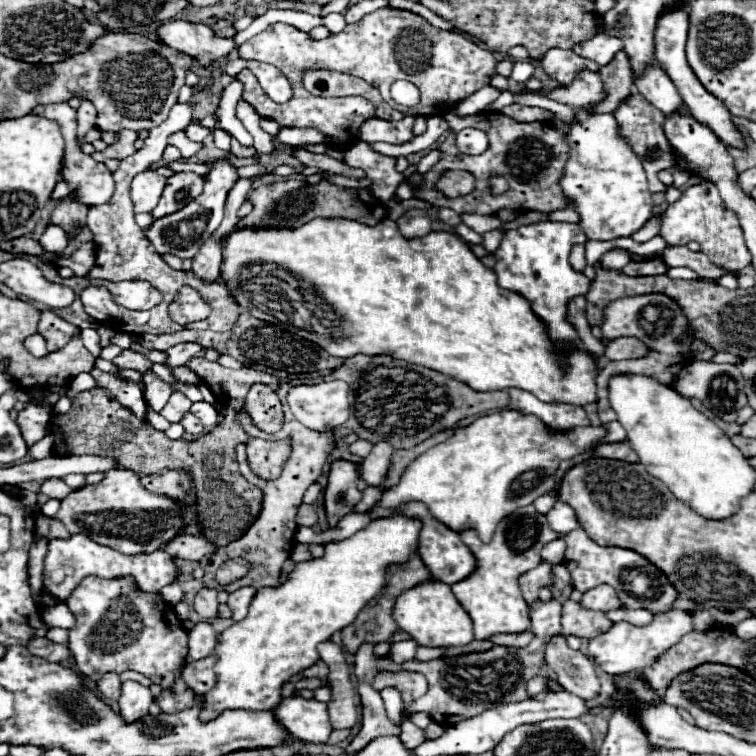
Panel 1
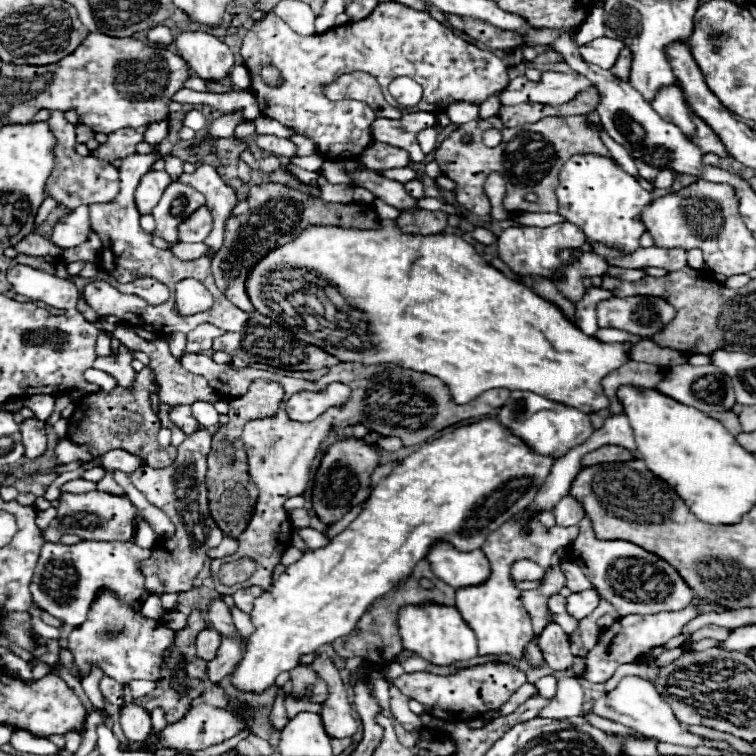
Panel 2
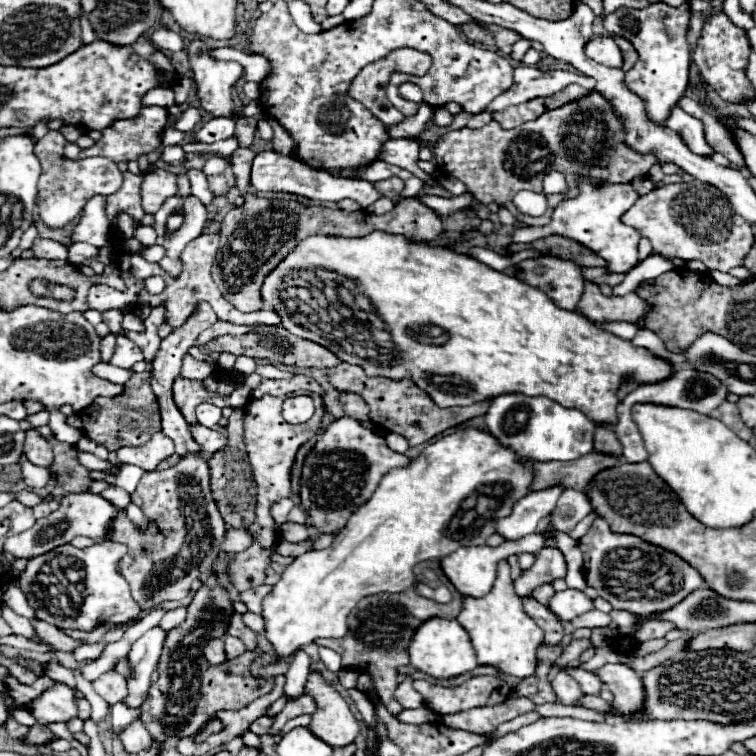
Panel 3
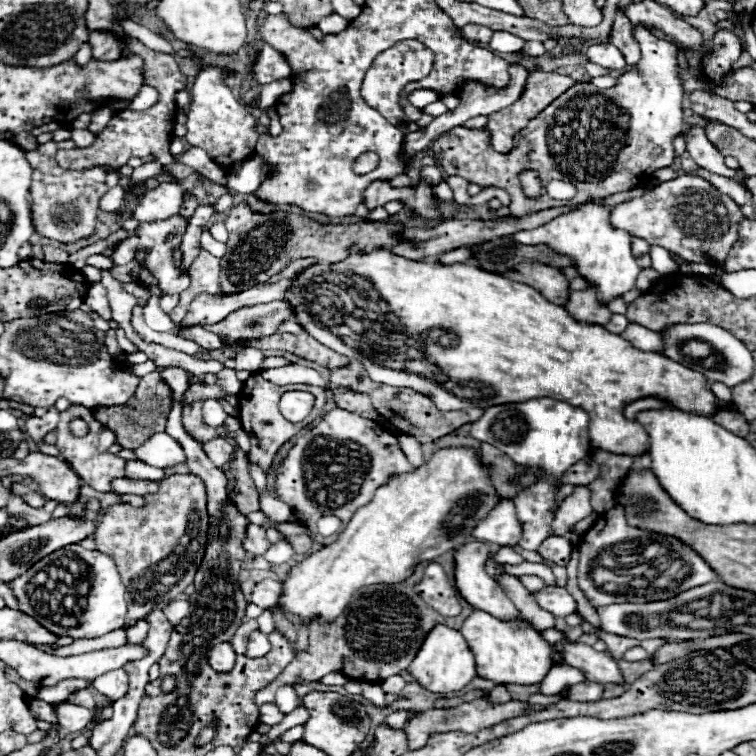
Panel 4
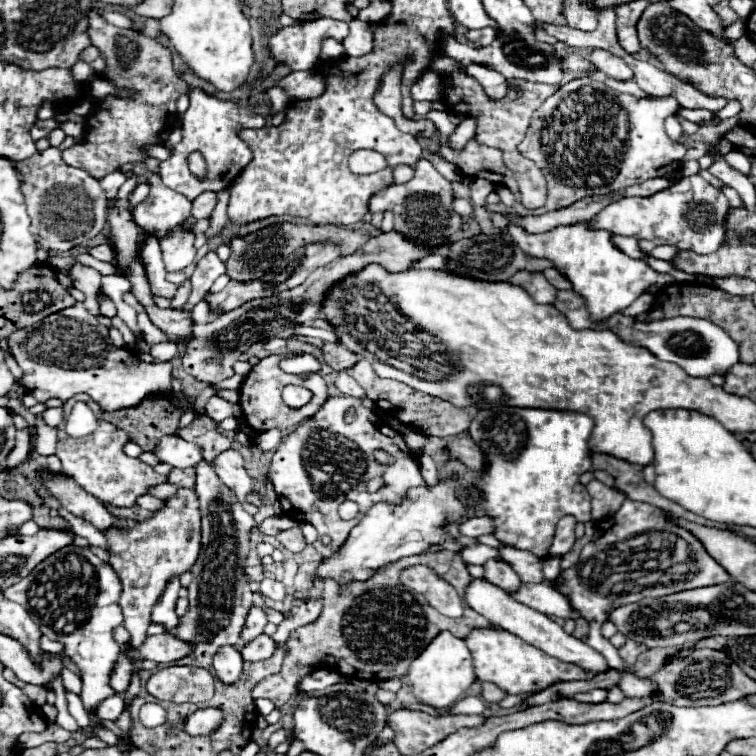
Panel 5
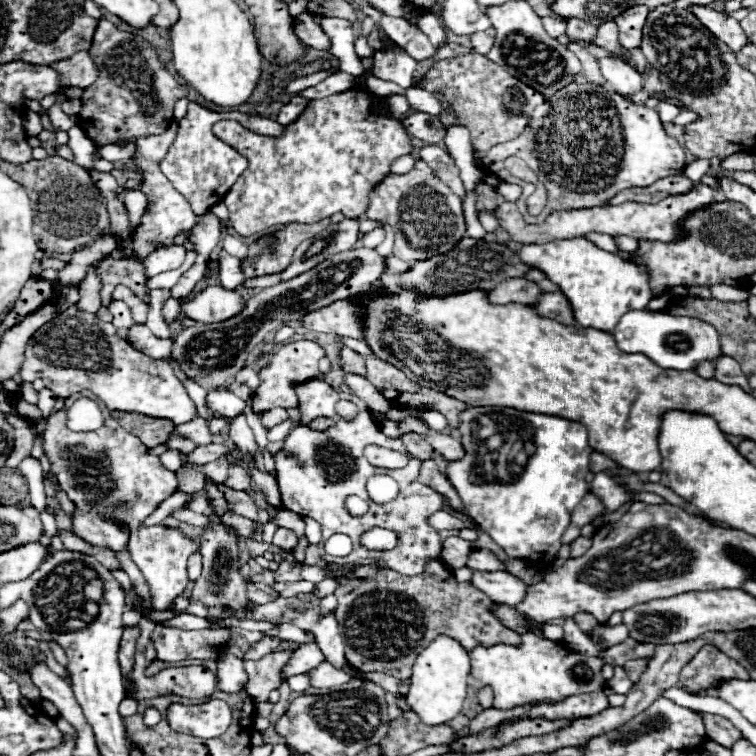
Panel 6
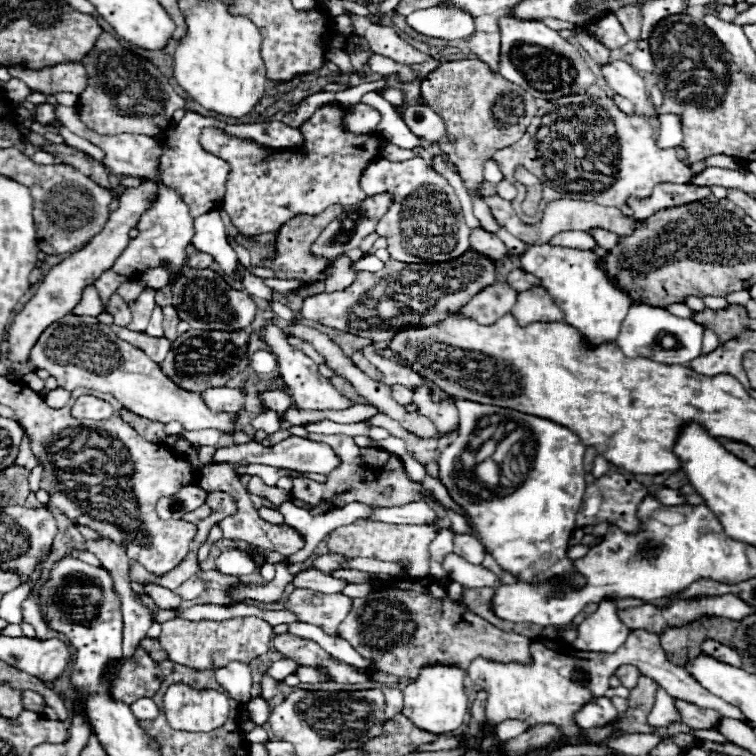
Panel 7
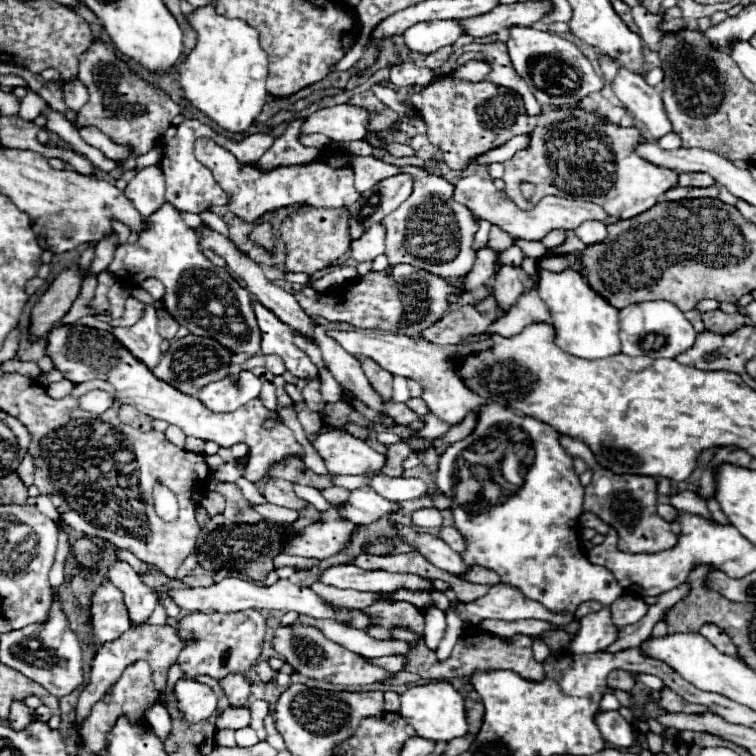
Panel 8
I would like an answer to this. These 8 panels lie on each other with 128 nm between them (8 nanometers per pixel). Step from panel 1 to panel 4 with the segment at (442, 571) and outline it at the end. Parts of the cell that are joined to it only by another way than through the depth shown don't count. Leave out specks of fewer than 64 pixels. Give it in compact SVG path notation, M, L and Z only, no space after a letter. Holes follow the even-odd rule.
M576 486L572 494L568 494L562 502L562 506L556 512L556 518L550 526L550 534L548 536L570 536L572 528L576 526L576 522L580 522L582 518L590 516L594 510L590 506L590 490L586 486ZM468 542L460 550L454 552L454 580L456 580L456 588L458 588L460 596L468 604L472 604L472 606L476 606L484 612L490 612L492 616L498 616L498 618L520 616L522 618L522 614L514 608L510 598L506 598L502 586L498 586L498 582L488 574L490 556L492 556L490 546L484 544L484 542Z

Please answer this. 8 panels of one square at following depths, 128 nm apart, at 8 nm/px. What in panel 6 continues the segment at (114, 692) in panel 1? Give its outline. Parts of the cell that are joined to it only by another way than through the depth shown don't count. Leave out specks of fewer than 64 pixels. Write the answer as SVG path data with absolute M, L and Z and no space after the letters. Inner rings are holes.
M126 628L120 640L120 650L118 650L118 660L120 660L120 670L122 678L128 678L132 664L134 664L134 652L136 652L136 638L138 638L138 628Z

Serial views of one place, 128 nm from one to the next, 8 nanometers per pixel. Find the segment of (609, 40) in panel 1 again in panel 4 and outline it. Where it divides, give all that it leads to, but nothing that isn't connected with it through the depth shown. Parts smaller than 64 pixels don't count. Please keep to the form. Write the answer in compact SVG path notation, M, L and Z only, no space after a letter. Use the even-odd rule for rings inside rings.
M610 42L592 44L586 50L586 56L588 56L590 62L594 62L598 66L604 66L604 68L610 68L610 70L622 70L622 68L626 68L626 60L624 60L622 52L614 44L610 44Z

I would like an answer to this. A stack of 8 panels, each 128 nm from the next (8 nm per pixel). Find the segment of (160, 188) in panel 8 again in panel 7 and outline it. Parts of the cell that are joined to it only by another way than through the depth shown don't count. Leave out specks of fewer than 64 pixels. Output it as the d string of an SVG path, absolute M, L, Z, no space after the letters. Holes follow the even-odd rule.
M146 180L140 188L128 188L122 192L120 196L120 204L118 208L110 214L104 230L100 234L96 234L82 250L74 252L72 256L68 256L66 260L62 260L60 264L56 264L42 280L38 292L32 296L32 300L24 306L24 310L14 316L14 322L8 328L8 360L18 364L18 362L26 362L30 356L32 346L36 344L36 340L40 338L40 334L56 320L60 320L62 316L66 316L68 312L72 312L72 308L80 302L82 290L90 284L94 284L94 280L106 272L108 268L112 268L112 264L116 262L116 258L122 254L122 250L128 246L128 230L132 226L138 224L140 214L150 206L150 198L156 190L156 184Z

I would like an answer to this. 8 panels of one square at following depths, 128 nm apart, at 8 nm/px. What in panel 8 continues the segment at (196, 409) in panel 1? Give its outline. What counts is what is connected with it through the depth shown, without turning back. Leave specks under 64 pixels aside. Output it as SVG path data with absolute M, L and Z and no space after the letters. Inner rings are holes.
M252 372L230 374L220 382L210 382L198 392L198 400L212 412L232 412L260 396L262 384Z

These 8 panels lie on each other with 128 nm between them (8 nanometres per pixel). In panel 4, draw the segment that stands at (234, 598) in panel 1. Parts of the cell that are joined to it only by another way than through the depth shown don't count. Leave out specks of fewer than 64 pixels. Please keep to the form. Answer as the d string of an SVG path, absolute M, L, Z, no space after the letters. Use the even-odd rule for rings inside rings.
M262 580L254 586L250 594L250 602L260 606L262 610L268 610L270 606L276 604L280 592L282 592L282 584L278 580Z

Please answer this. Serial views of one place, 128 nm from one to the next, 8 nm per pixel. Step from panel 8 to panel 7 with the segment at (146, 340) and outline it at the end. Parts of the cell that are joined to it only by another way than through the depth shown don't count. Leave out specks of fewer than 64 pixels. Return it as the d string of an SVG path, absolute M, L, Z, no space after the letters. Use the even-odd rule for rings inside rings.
M156 306L154 310L152 310L152 318L150 318L150 324L148 324L148 328L146 328L146 334L150 334L150 336L164 336L164 328L162 328L162 308L160 306Z

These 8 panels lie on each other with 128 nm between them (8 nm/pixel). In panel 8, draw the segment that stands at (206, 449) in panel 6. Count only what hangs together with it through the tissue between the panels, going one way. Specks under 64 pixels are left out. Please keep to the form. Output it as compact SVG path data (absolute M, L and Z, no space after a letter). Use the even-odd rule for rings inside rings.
M342 432L322 434L310 444L312 444L312 448L316 448L320 458L324 460L328 474L376 472L386 462L386 458L382 454L374 452L362 440L358 440L350 434L342 434Z

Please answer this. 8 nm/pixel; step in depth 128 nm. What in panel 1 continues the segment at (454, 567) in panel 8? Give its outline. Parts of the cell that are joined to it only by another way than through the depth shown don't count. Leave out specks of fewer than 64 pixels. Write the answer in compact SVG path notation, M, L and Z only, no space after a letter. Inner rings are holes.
M602 584L602 586L596 586L588 592L582 594L582 600L580 600L580 606L584 608L590 608L590 610L620 610L622 608L622 600L618 598L616 590L608 584Z

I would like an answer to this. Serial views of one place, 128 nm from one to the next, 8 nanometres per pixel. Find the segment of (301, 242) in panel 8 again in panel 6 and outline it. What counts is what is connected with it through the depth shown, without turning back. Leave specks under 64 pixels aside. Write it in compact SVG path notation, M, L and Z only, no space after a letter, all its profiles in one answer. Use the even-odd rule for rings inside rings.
M334 214L332 218L326 218L316 224L288 224L284 230L262 236L248 246L248 258L242 260L240 266L242 274L246 278L256 278L282 272L290 264L294 248L300 242L314 238L314 234L322 232L330 224L338 224L340 220L340 214Z

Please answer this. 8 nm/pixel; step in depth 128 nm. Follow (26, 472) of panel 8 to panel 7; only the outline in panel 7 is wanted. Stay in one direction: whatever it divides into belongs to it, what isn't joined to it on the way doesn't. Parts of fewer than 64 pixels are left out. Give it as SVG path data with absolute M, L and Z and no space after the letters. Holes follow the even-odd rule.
M24 434L22 438L22 450L18 452L18 458L16 458L16 464L32 470L36 466L36 456L32 454L32 448L30 448L30 438Z

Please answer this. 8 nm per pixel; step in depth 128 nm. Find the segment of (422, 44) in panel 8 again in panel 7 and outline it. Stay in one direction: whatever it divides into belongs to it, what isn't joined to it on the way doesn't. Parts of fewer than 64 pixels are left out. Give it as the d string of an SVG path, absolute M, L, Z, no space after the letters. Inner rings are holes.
M438 4L430 10L418 10L406 16L406 22L416 32L442 40L470 38L476 32L472 14L458 10L458 6L446 6L446 4Z

